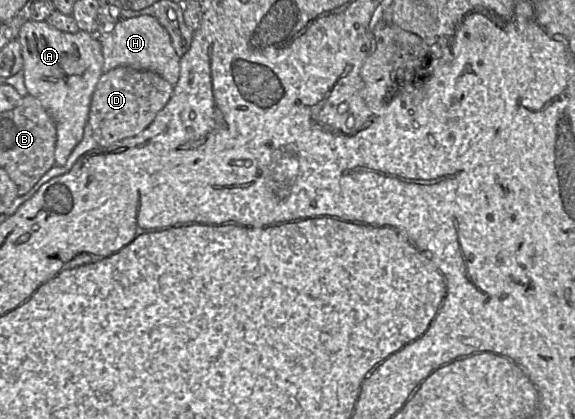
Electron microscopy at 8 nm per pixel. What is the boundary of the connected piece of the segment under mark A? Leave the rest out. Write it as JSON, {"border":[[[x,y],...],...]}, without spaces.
{"border":[[[27,21],[18,33],[17,40],[21,45],[23,58],[22,72],[28,94],[35,97],[53,119],[56,126],[56,144],[54,166],[63,166],[72,150],[82,140],[85,125],[88,122],[90,104],[96,85],[103,74],[102,47],[96,34],[85,31],[68,33],[60,31],[46,21]]]}

